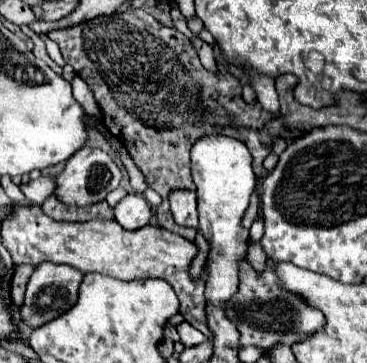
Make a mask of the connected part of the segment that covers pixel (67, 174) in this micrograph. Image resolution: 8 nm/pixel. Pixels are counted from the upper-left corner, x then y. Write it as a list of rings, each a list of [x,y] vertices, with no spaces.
[[[83,147],[81,151],[77,151],[65,165],[63,173],[57,177],[57,187],[53,191],[53,195],[65,203],[65,205],[73,205],[73,207],[85,207],[85,205],[95,205],[105,201],[107,193],[111,193],[113,189],[119,187],[121,181],[121,169],[115,161],[113,155],[101,151],[101,149],[91,149],[91,147]]]

